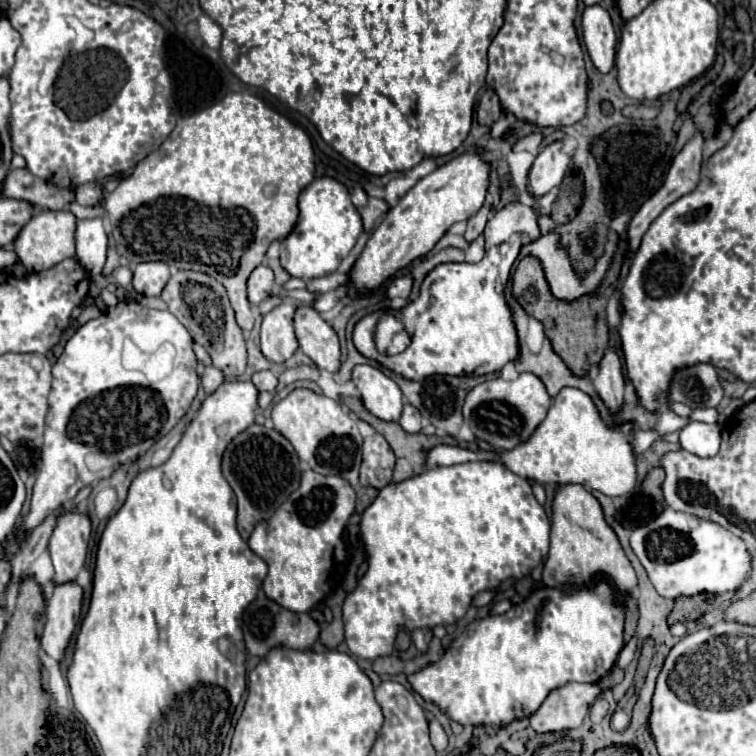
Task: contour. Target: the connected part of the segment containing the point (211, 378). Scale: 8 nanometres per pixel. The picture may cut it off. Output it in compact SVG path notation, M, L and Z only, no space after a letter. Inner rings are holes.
M207 367L205 373L201 375L201 383L203 383L207 395L211 395L211 393L213 393L213 391L223 383L223 381L225 381L225 377L223 377L221 373L215 373L213 367Z

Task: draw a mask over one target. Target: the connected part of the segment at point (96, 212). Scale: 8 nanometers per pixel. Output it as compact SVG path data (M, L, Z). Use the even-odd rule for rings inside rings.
M71 203L69 205L69 211L77 217L77 219L91 219L91 217L103 217L103 209L99 209L99 203L93 205L93 207L81 207L79 203Z

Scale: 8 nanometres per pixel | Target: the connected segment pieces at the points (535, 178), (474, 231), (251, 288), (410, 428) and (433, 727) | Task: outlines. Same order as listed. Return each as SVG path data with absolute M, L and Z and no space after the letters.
M555 141L547 145L533 161L529 169L529 189L535 197L541 197L549 193L553 187L557 187L563 181L563 175L567 171L569 157L561 153L561 141Z
M483 205L481 209L479 209L479 213L475 213L475 215L471 215L469 219L467 219L467 231L465 231L465 239L467 241L473 241L473 239L477 239L481 233L483 233L483 229L485 229L485 223L487 223L487 207Z
M259 265L253 269L251 277L247 279L247 299L251 305L259 305L263 299L267 299L273 291L273 271L267 265Z
M405 403L403 413L401 413L401 417L399 417L399 425L401 425L407 433L419 433L419 431L421 431L421 413L419 413L413 405Z
M431 719L429 721L429 731L431 731L431 743L437 751L443 751L447 747L447 735L443 731L443 727L439 725L437 719Z

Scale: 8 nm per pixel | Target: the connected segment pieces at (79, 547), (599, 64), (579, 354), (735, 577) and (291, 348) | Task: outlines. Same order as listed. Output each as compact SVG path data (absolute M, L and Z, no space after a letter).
M65 511L49 539L49 553L53 561L53 583L63 585L77 579L85 565L87 543L91 535L91 523L85 515Z
M589 5L583 11L583 41L591 61L601 73L609 73L615 63L617 35L609 13L601 5Z
M527 255L525 259L519 261L519 271L515 269L515 275L513 275L515 299L523 305L523 309L531 317L539 319L545 325L545 333L551 339L555 353L559 353L563 357L563 361L575 375L585 375L593 363L601 361L601 357L609 345L605 307L607 307L609 295L615 289L617 279L619 279L619 267L621 267L621 263L615 259L609 265L599 289L595 289L595 293L587 293L575 301L555 301L555 297L551 297L551 289L547 285L547 279L543 277L543 267L539 265L539 261L535 261L535 257Z
M665 509L649 525L631 533L631 547L645 567L659 595L677 599L679 595L725 593L743 587L751 571L751 557L745 543L717 523L701 521L693 515Z
M283 301L273 307L261 323L261 351L273 363L285 363L299 347L293 331L293 315L297 305Z

